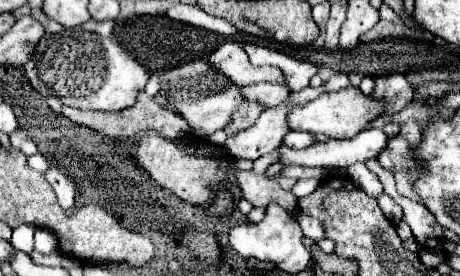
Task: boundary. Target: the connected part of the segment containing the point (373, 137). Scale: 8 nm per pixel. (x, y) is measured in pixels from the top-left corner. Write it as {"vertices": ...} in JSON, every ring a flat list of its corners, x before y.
{"vertices":[[369,127,351,139,343,139,343,141,329,139,327,143,317,141,315,145,303,151,295,151,295,149,281,145,279,161,281,165,345,169,357,161,377,159,379,153,387,147,387,141,389,137,383,133,381,127]]}

